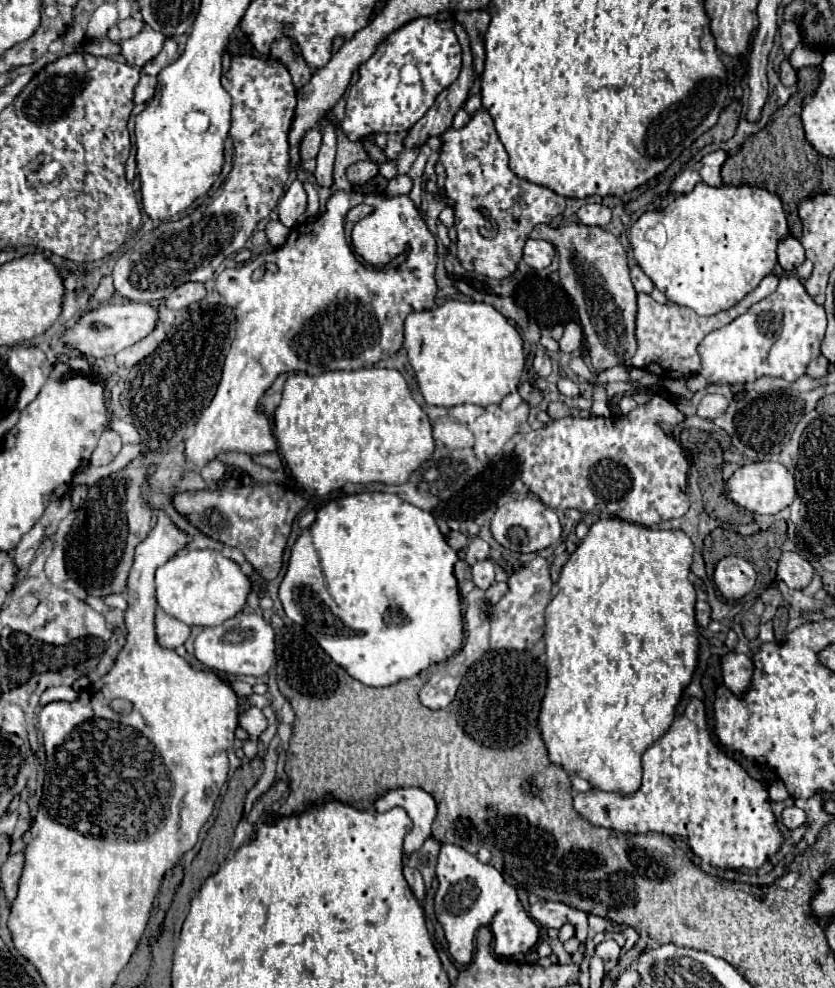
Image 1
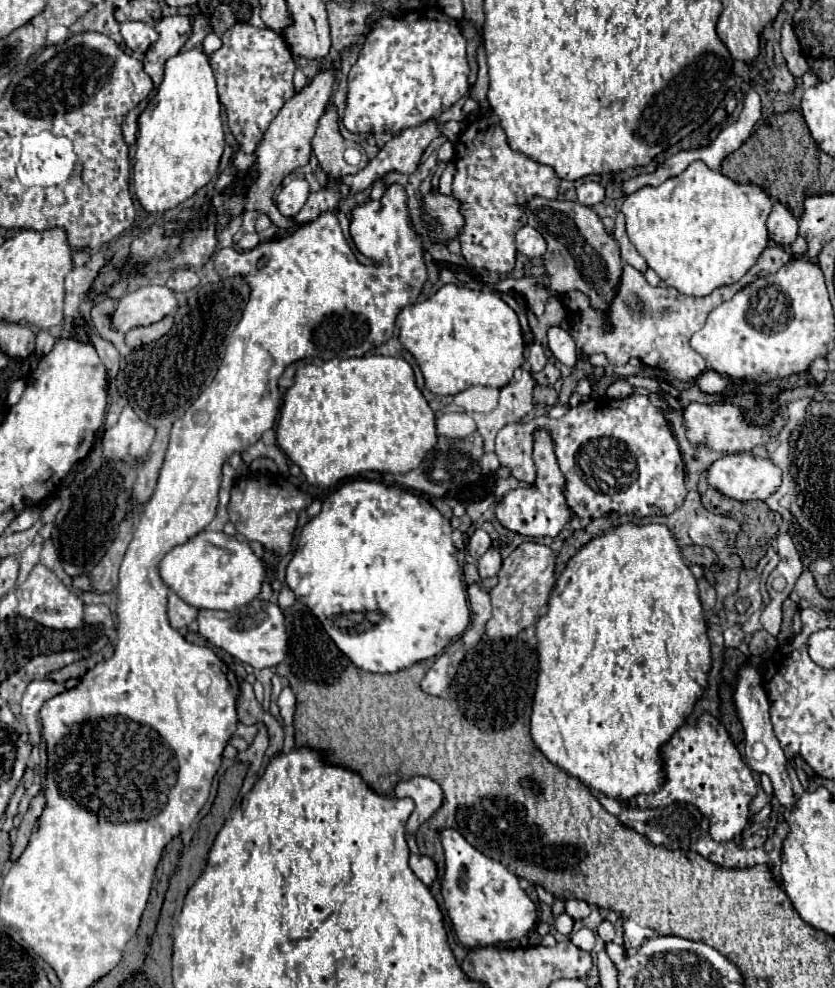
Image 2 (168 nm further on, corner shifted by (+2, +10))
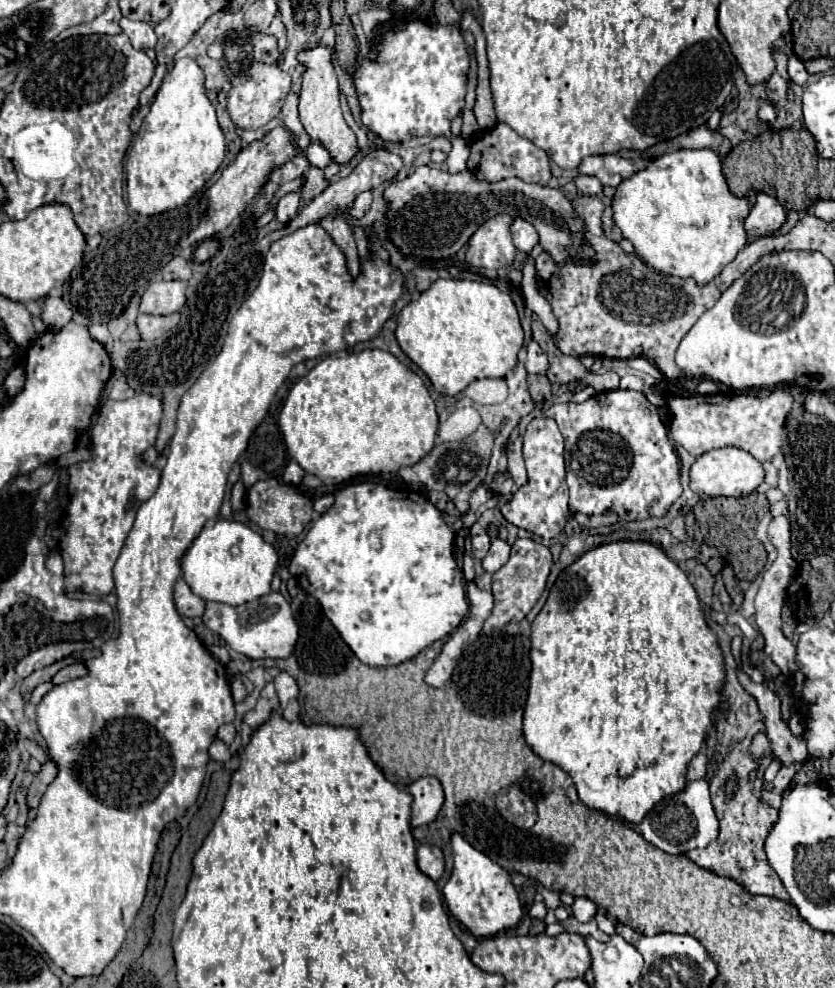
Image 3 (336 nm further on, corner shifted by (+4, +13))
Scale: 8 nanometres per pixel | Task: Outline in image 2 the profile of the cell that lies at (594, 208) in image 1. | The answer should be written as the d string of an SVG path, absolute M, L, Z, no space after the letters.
M589 181L589 183L583 183L583 185L577 187L577 201L579 201L581 205L591 207L591 205L601 203L603 199L605 199L605 189L603 189L601 183Z

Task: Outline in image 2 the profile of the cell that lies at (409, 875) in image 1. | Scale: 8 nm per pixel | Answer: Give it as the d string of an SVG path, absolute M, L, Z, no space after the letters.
M411 855L409 857L409 867L411 871L425 883L425 885L431 885L437 877L437 869L435 869L435 863L425 857L425 855Z

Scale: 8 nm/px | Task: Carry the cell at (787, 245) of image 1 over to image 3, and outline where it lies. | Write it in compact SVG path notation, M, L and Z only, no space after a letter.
M757 194L755 204L743 224L747 236L753 240L757 236L773 234L775 230L781 228L783 222L785 222L785 208L777 202L777 198L769 194Z

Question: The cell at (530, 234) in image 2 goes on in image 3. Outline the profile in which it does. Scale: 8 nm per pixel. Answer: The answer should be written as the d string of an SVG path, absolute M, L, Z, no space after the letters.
M515 218L511 224L511 236L513 236L513 244L517 250L521 252L531 252L533 246L539 242L539 234L537 230L523 218Z

